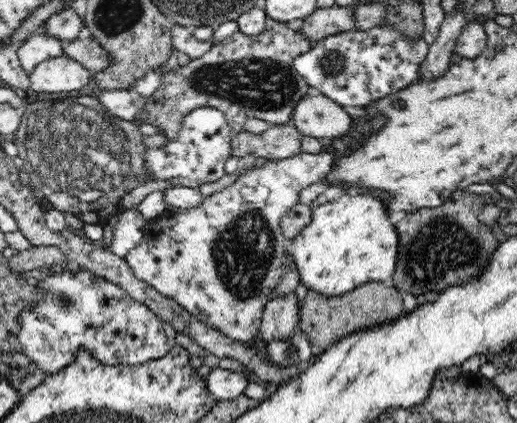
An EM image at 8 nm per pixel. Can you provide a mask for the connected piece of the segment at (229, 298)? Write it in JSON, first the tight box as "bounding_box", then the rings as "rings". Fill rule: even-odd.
{"bounding_box":[126,152,332,342],"rings":[[[326,152],[302,153],[269,161],[259,169],[253,167],[229,187],[206,197],[203,205],[181,208],[173,218],[157,218],[149,223],[143,241],[126,255],[126,263],[136,278],[150,284],[207,326],[239,342],[255,339],[260,335],[263,309],[284,276],[287,239],[281,231],[281,218],[299,204],[301,189],[323,180],[332,160]]]}

